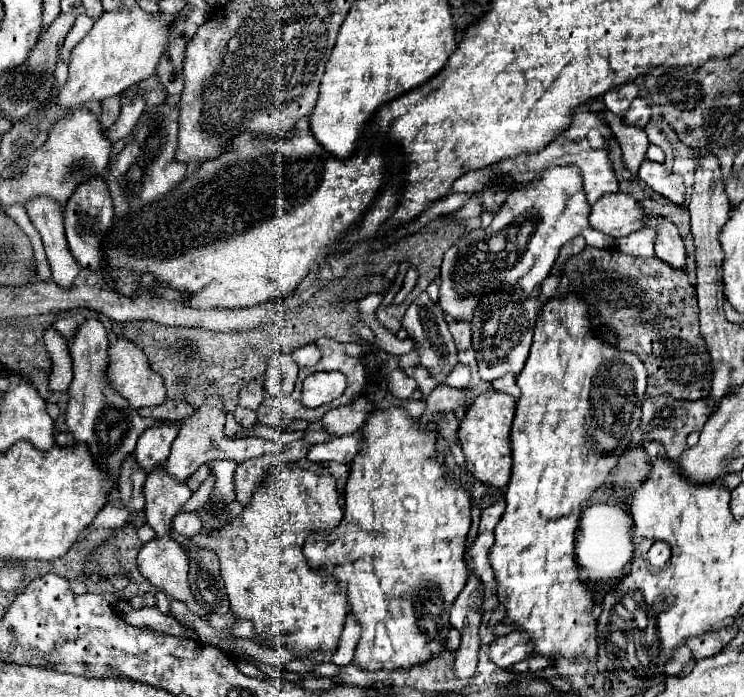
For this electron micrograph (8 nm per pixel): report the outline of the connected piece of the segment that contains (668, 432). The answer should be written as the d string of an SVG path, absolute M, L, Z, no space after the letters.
M656 396L656 398L650 398L642 404L642 418L640 418L640 436L644 442L652 442L652 440L658 440L664 448L666 448L666 454L668 458L674 458L678 456L678 452L684 452L686 448L686 436L694 430L702 430L704 422L710 418L714 408L710 408L710 402L708 400L674 400L672 396Z

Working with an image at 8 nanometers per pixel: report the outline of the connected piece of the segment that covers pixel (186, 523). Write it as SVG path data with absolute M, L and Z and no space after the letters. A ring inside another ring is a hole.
M176 514L172 520L172 528L176 534L184 536L184 538L192 538L200 532L202 528L202 520L198 518L198 514Z

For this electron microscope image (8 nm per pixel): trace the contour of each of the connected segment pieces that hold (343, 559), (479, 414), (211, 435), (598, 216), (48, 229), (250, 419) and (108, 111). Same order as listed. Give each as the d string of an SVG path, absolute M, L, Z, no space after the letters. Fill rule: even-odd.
M390 406L386 410L376 410L368 416L368 420L362 426L362 444L360 450L356 454L356 458L352 460L352 468L350 468L350 480L346 482L346 500L344 500L344 520L340 528L336 528L332 534L328 536L312 536L306 544L304 544L304 558L308 560L308 564L314 570L328 570L328 574L334 578L334 582L338 586L346 586L346 598L348 598L348 608L350 614L356 618L358 626L362 628L360 640L356 644L354 650L354 658L352 658L352 666L358 666L362 670L368 672L376 672L376 670L408 670L414 666L422 666L424 662L430 662L432 658L438 658L446 648L446 636L450 630L450 608L456 600L456 596L460 594L460 590L464 588L466 580L468 580L468 568L466 568L466 560L464 560L464 552L466 552L466 534L470 528L470 494L456 482L448 482L444 476L444 468L436 462L436 434L432 432L424 432L418 428L418 420L410 418L402 408L398 406ZM382 640L390 640L390 650L388 654L382 654L380 642Z
M488 390L474 398L464 418L460 420L458 440L464 450L466 468L476 480L492 488L504 488L506 480L510 480L510 440L508 436L510 436L510 424L514 418L514 408L516 408L516 398L504 392Z
M210 398L208 402L204 402L204 406L200 406L188 420L182 422L180 434L172 444L172 452L168 456L168 460L164 462L164 470L168 472L168 476L186 482L190 478L190 474L200 466L200 464L208 464L212 460L234 460L234 462L244 462L246 460L246 448L258 448L258 456L264 456L268 452L280 452L282 444L276 440L264 440L264 438L236 438L236 440L228 440L224 438L224 416L226 412L222 410L222 402Z
M614 192L598 198L598 202L590 210L588 220L594 230L614 238L622 238L642 228L642 216L644 210L638 202L634 202L632 196L624 192Z
M30 200L30 208L26 208L32 224L42 236L46 258L50 262L52 280L60 288L72 288L76 276L80 274L80 266L76 264L64 234L62 212L58 212L58 204L54 200Z
M240 406L234 410L234 416L236 416L236 422L240 426L244 426L244 428L250 428L256 422L256 412L246 410L246 408L240 408Z
M118 96L102 100L102 118L100 118L102 126L112 126L116 122L118 114L120 114L120 98Z

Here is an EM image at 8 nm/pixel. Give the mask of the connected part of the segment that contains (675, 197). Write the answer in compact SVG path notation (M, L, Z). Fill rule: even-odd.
M642 160L638 178L644 184L648 184L652 190L656 190L658 194L672 200L674 204L684 206L684 182L678 174L666 170L664 164L658 164L652 160Z

